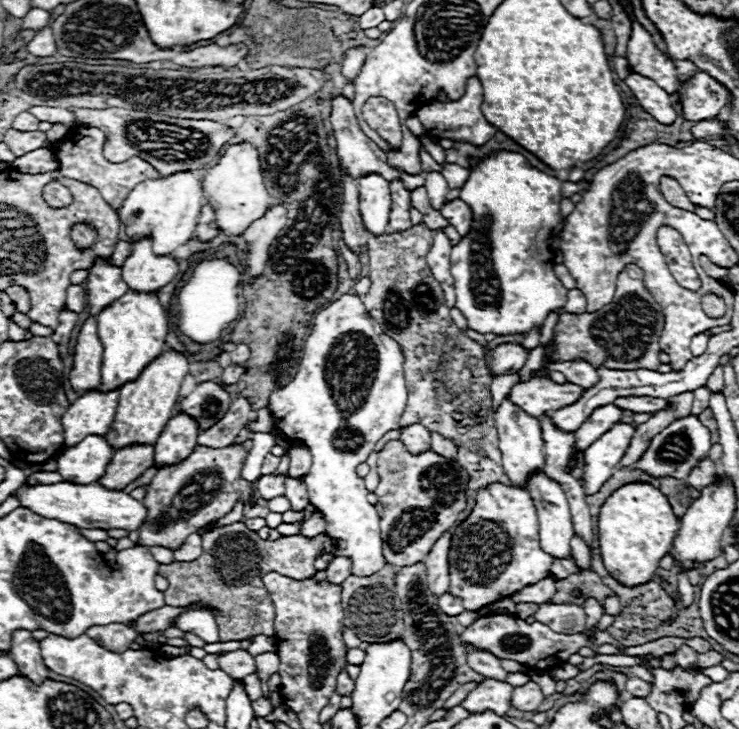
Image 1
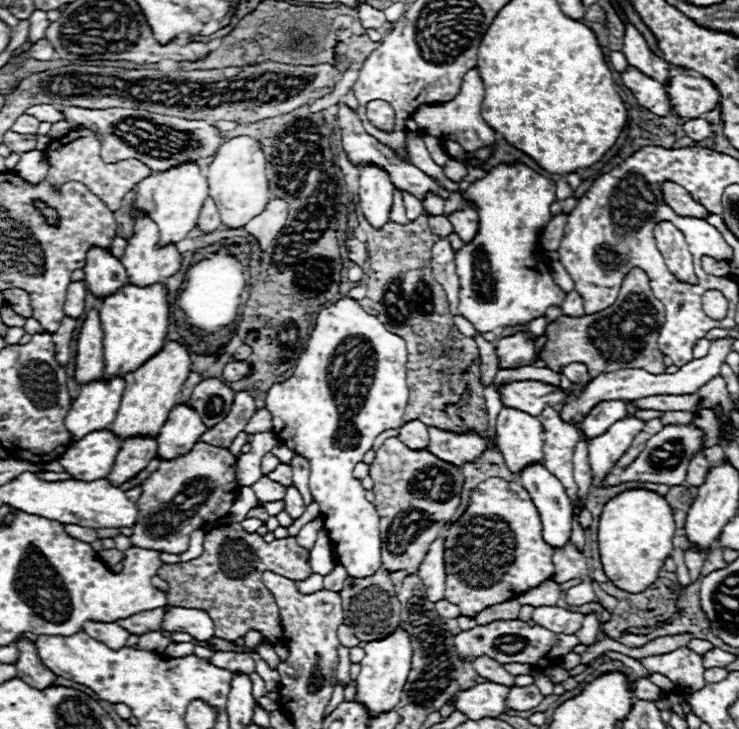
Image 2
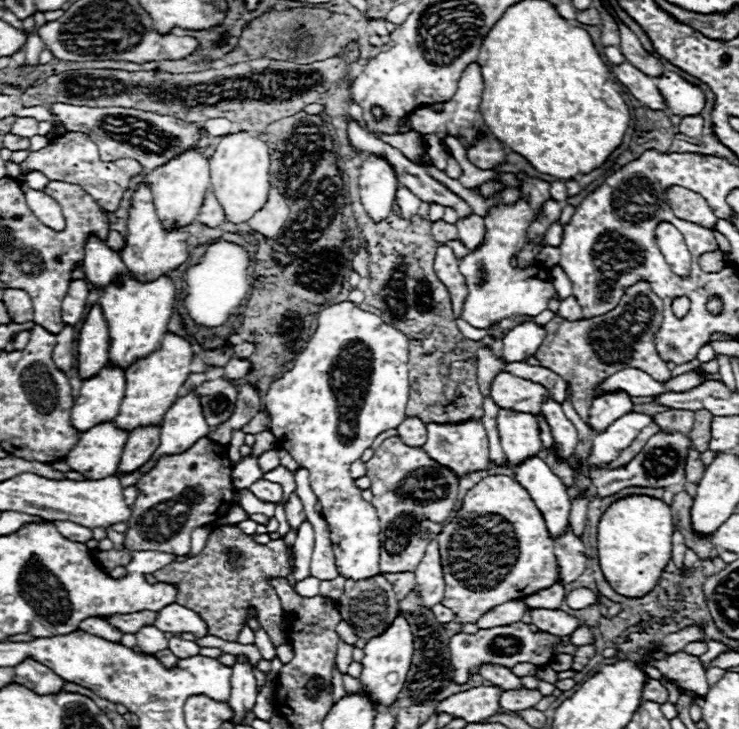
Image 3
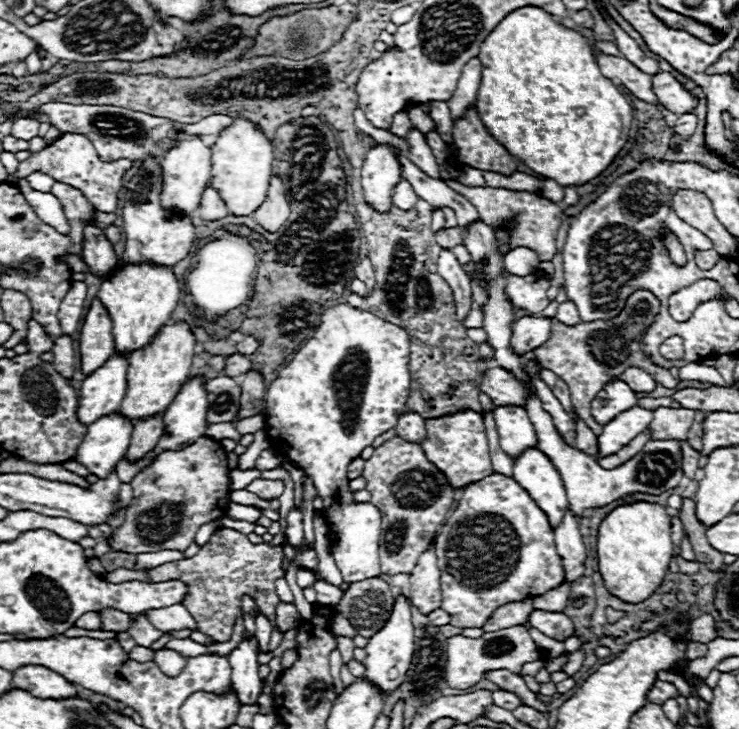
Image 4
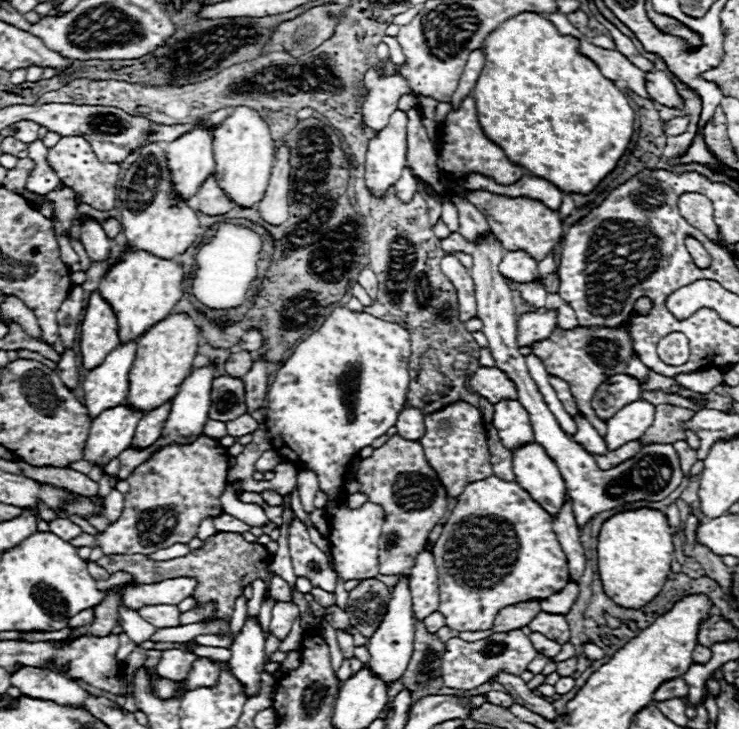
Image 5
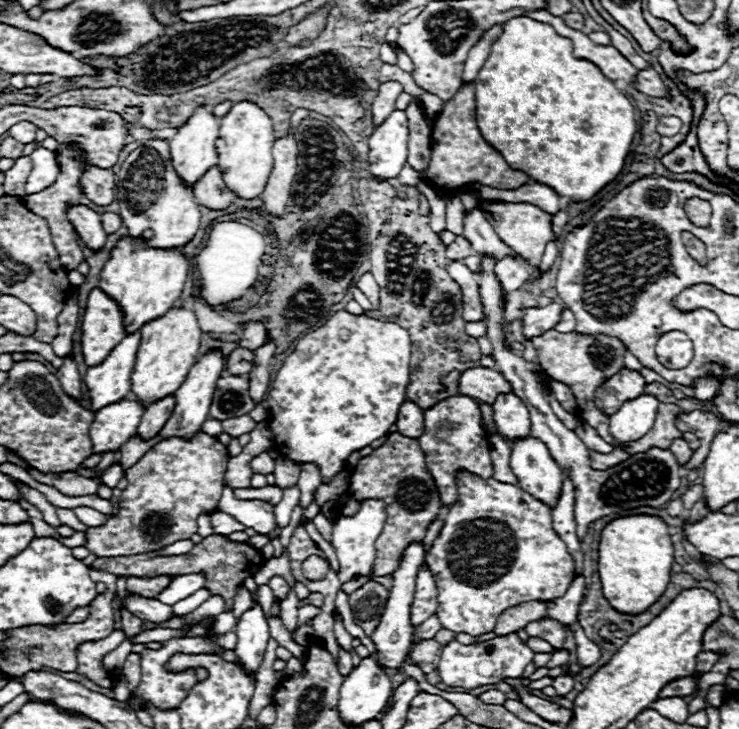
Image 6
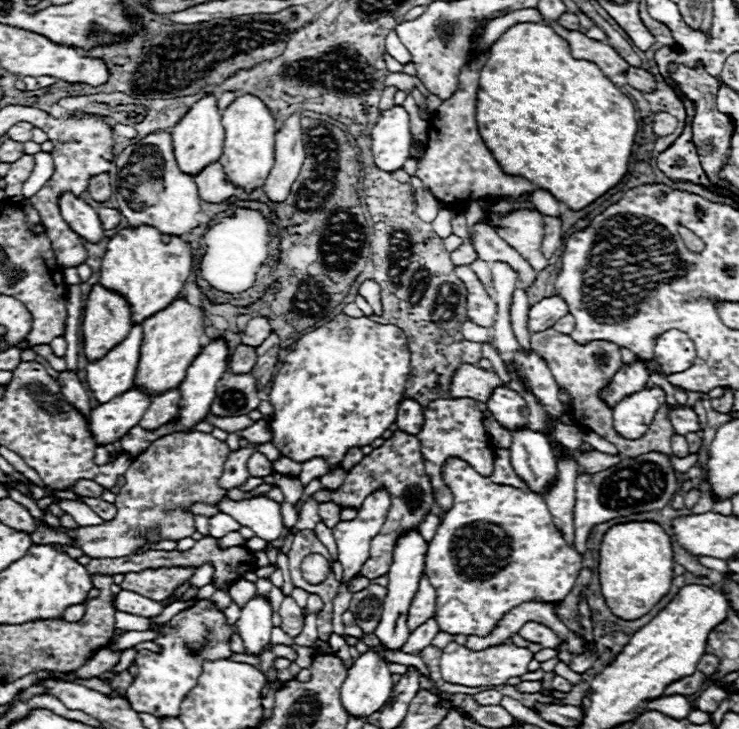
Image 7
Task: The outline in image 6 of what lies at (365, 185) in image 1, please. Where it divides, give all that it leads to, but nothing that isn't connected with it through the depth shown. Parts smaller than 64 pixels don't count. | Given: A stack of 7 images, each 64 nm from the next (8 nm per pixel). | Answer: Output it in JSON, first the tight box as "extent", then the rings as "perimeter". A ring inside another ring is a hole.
{"extent":[370,110,408,178],"perimeter":[[[394,110],[370,134],[370,172],[380,178],[400,174],[408,156],[408,118],[404,110]]]}

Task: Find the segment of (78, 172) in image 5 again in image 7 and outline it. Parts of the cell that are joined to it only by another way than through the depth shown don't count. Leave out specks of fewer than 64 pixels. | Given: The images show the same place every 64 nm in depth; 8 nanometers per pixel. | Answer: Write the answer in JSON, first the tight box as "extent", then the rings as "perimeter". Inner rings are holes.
{"extent":[88,174,112,200],"perimeter":[[[100,174],[100,176],[94,176],[90,180],[90,186],[88,186],[88,192],[92,194],[94,200],[108,200],[110,194],[112,194],[112,188],[110,188],[110,176],[108,174]]]}

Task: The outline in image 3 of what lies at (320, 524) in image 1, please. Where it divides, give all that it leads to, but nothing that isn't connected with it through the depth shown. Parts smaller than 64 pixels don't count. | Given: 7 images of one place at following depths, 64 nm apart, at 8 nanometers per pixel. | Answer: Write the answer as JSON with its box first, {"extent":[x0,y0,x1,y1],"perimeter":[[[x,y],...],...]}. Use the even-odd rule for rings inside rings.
{"extent":[294,520,314,580],"perimeter":[[[306,520],[300,530],[298,530],[298,538],[294,544],[294,556],[296,556],[296,570],[294,576],[296,580],[304,580],[310,576],[310,554],[314,548],[314,530],[312,524]]]}

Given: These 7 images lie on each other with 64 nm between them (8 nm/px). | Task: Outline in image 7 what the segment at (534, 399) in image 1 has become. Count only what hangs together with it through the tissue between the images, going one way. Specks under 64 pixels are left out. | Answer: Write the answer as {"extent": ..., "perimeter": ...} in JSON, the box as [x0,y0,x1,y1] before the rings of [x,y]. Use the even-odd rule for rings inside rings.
{"extent":[450,364,500,402],"perimeter":[[[462,364],[450,382],[450,396],[452,398],[472,398],[478,402],[486,402],[492,388],[496,388],[500,382],[500,378],[494,372],[476,368],[472,364]]]}

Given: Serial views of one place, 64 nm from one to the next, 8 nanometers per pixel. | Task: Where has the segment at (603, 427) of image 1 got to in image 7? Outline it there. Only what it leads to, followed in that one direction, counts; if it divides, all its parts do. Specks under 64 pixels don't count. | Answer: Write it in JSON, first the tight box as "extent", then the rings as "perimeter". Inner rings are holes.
{"extent":[602,356,648,408],"perimeter":[[[636,356],[632,364],[624,364],[608,384],[608,388],[602,392],[604,400],[610,408],[616,406],[616,400],[622,400],[628,396],[628,392],[638,392],[640,388],[646,386],[648,380],[648,364]]]}

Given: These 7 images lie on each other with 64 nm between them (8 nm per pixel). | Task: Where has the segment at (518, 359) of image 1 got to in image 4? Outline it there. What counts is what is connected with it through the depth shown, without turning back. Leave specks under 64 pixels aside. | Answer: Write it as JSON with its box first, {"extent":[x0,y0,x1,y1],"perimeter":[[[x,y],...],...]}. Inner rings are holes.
{"extent":[512,316,552,356],"perimeter":[[[522,316],[512,326],[512,348],[522,356],[528,350],[534,350],[550,338],[552,318],[546,316]]]}

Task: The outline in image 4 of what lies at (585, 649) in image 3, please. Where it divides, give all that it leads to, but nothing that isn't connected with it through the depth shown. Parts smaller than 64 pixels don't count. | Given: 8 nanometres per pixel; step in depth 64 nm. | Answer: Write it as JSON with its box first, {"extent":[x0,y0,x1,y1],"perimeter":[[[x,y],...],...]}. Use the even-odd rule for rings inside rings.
{"extent":[562,650,584,676],"perimeter":[[[576,650],[574,654],[570,654],[570,656],[568,656],[568,662],[564,664],[562,672],[566,672],[568,676],[576,674],[576,672],[580,670],[580,666],[582,666],[582,660],[584,660],[584,652],[582,652],[582,650]]]}

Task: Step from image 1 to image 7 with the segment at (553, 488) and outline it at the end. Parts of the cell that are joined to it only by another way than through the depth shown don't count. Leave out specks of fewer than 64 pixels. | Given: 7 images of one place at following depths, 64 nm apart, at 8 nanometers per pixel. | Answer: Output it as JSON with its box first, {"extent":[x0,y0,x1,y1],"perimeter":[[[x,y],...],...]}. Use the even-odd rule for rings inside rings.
{"extent":[510,428,556,494],"perimeter":[[[530,428],[512,432],[510,456],[516,472],[520,472],[528,488],[538,494],[556,478],[556,456],[542,432],[534,432]]]}

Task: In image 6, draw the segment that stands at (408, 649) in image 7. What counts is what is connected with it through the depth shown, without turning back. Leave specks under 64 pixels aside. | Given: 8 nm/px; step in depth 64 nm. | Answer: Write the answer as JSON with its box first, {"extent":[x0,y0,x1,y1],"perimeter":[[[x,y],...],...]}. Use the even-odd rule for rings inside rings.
{"extent":[412,616,440,644],"perimeter":[[[430,616],[424,624],[420,624],[412,636],[412,644],[420,642],[420,640],[430,640],[436,636],[436,632],[440,630],[440,620],[438,616]]]}

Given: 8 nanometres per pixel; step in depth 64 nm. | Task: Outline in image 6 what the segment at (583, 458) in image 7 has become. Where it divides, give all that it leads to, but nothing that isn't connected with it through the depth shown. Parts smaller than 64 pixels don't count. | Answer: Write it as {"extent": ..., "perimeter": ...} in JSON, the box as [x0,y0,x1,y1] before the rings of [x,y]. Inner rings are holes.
{"extent":[590,448,630,470],"perimeter":[[[614,448],[614,452],[610,454],[600,454],[600,452],[590,452],[590,466],[594,470],[608,470],[620,462],[624,462],[626,458],[630,458],[622,448]]]}

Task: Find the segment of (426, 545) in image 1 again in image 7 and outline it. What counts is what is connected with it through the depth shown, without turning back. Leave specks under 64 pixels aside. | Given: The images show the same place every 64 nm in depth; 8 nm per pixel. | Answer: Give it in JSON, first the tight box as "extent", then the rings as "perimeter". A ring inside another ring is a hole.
{"extent":[312,430,434,578],"perimeter":[[[396,430],[392,434],[392,438],[388,438],[380,448],[372,450],[368,456],[362,458],[360,464],[356,464],[344,484],[330,492],[330,490],[318,490],[312,494],[312,498],[316,502],[334,502],[338,504],[340,508],[354,508],[354,510],[360,510],[364,498],[374,492],[376,488],[384,486],[390,494],[392,494],[392,506],[388,510],[388,518],[380,530],[380,534],[376,534],[370,542],[370,556],[368,560],[364,562],[364,566],[360,568],[358,576],[364,576],[364,578],[378,578],[378,576],[384,576],[392,564],[392,550],[394,550],[394,544],[396,544],[396,538],[414,528],[414,526],[420,526],[422,518],[434,508],[434,496],[432,496],[432,486],[430,486],[430,480],[424,472],[424,458],[422,458],[422,452],[420,452],[420,442],[416,436],[412,434],[404,434],[400,430]]]}

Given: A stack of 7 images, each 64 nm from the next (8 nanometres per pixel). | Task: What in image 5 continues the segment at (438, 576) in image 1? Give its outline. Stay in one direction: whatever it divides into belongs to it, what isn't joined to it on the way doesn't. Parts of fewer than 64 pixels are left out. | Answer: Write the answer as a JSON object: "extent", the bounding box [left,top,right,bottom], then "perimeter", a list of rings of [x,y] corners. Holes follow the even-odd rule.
{"extent":[410,550,438,620],"perimeter":[[[424,550],[416,558],[416,566],[410,572],[412,590],[412,612],[416,620],[424,620],[438,610],[438,572],[434,566],[432,552]]]}

